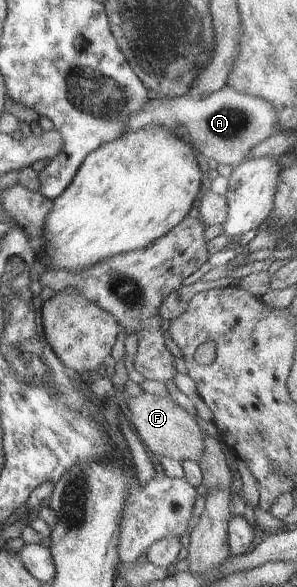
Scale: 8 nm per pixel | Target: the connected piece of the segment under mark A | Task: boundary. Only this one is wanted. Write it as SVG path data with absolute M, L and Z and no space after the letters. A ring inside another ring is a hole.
M225 86L204 98L194 98L187 94L173 98L148 99L143 108L127 120L125 133L145 126L165 126L175 133L179 125L187 128L186 139L192 148L197 148L208 159L214 158L220 164L230 164L233 167L245 160L255 144L279 132L277 112L271 102Z

